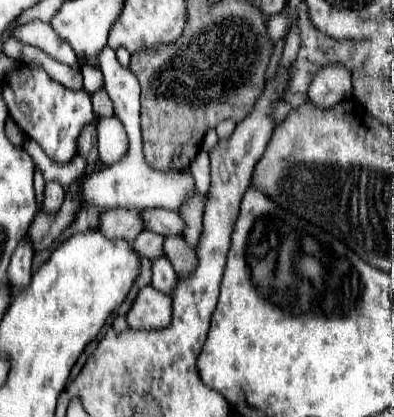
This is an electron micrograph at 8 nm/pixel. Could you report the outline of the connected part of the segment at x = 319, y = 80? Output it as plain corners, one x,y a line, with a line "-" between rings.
328,64
320,68
312,84
306,92
308,102
312,102
318,108
330,108
336,106
340,100
352,96
352,82
350,82
350,70
342,64

